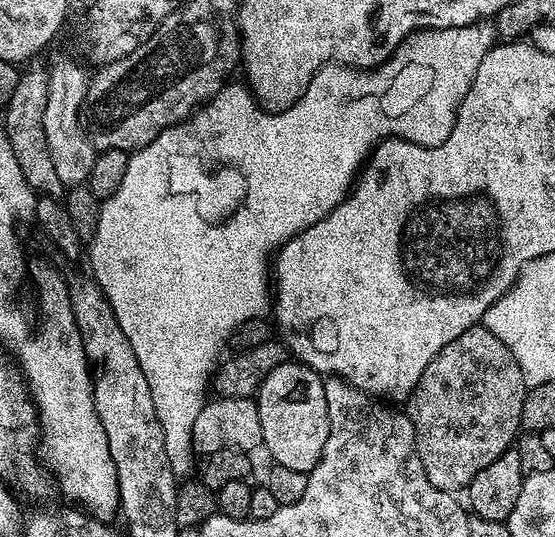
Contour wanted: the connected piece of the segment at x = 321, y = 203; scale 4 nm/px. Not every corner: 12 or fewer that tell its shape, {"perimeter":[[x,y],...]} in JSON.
{"perimeter":[[489,20],[229,84],[129,154],[87,258],[193,423],[271,259],[377,143],[451,136]]}

